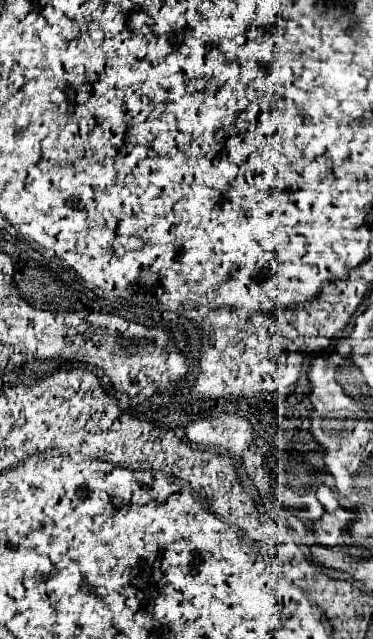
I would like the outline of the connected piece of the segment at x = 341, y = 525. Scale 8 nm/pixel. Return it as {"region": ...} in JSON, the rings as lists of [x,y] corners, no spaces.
{"region":[[[329,506],[327,514],[323,514],[319,520],[313,522],[311,530],[315,536],[315,544],[323,544],[323,546],[337,546],[339,544],[339,536],[349,528],[349,524],[353,522],[353,512],[343,510],[339,506]]]}

